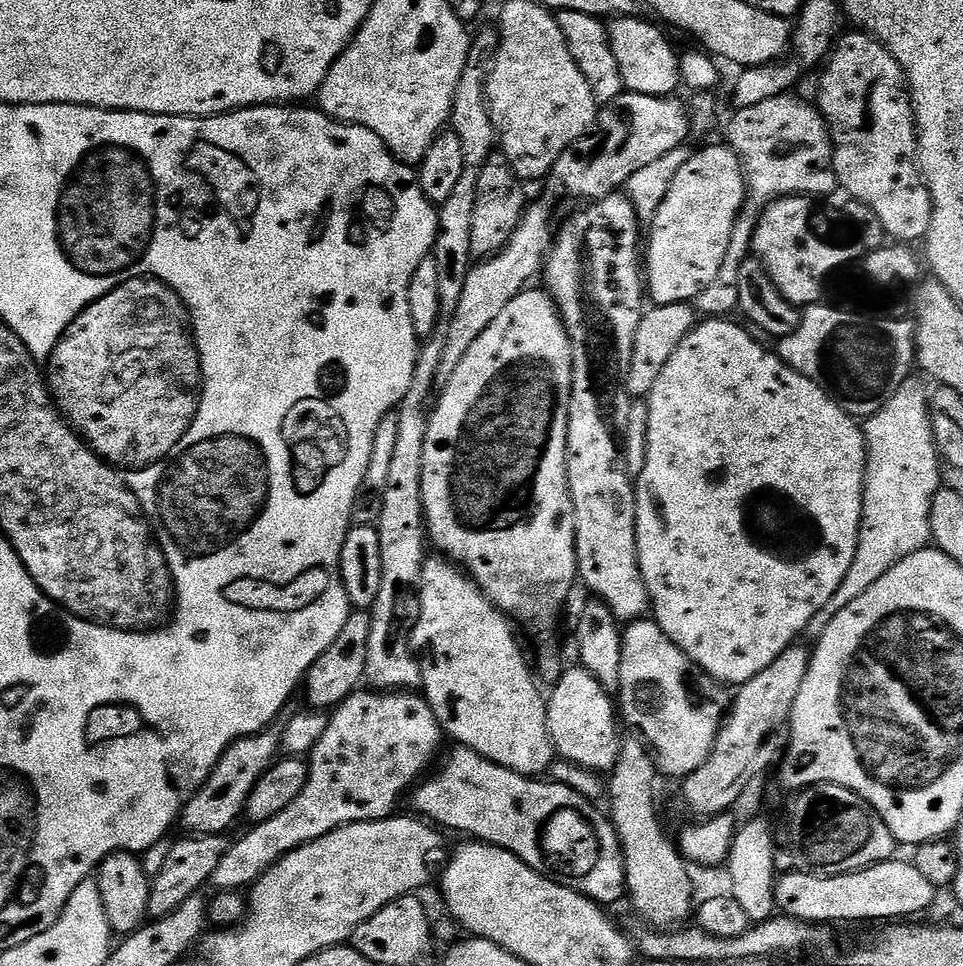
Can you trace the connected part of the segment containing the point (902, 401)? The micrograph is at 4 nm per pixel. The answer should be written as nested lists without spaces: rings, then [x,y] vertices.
[[[909,378],[890,394],[890,398],[884,405],[863,421],[864,445],[866,446],[866,466],[864,467],[864,501],[862,502],[862,522],[860,523],[860,533],[858,534],[858,550],[854,554],[854,563],[850,565],[850,570],[846,573],[846,578],[842,578],[842,586],[826,602],[826,606],[812,619],[810,625],[813,633],[823,632],[825,626],[834,619],[858,594],[866,594],[886,570],[890,570],[902,558],[914,554],[918,550],[929,547],[932,539],[930,530],[930,506],[937,490],[942,486],[940,480],[940,468],[942,461],[939,452],[936,450],[936,439],[932,429],[932,419],[928,413],[928,393],[929,389],[924,388],[923,379]]]

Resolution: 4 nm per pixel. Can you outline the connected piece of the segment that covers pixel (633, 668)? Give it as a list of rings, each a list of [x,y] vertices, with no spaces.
[[[655,619],[633,620],[622,632],[622,678],[618,693],[618,712],[623,723],[633,728],[652,753],[652,761],[661,777],[683,778],[696,772],[710,758],[714,742],[725,722],[730,707],[730,692],[713,676],[707,676],[687,654],[656,624]]]

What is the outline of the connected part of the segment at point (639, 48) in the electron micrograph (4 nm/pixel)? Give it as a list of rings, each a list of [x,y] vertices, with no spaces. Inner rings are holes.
[[[639,15],[617,16],[606,24],[614,58],[618,58],[618,70],[622,70],[622,82],[630,92],[671,97],[675,93],[672,91],[681,87],[677,49],[672,49],[671,42],[664,37],[663,27],[657,26],[651,19],[640,19]]]

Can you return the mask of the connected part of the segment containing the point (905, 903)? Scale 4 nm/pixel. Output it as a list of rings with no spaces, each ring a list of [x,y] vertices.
[[[893,858],[891,860],[884,860],[880,864],[872,864],[869,868],[859,868],[857,872],[847,872],[841,876],[816,876],[812,872],[803,870],[795,870],[793,872],[783,873],[777,879],[776,885],[776,907],[783,915],[792,916],[795,920],[805,920],[808,924],[826,924],[829,926],[835,925],[835,920],[884,920],[880,922],[896,922],[901,918],[916,918],[919,912],[924,912],[932,903],[935,902],[938,896],[938,889],[930,886],[930,882],[926,882],[926,878],[919,870],[914,870],[914,866],[907,859]]]

